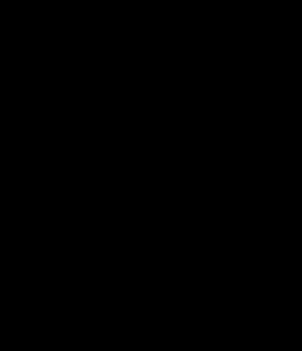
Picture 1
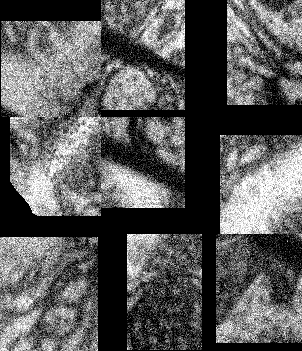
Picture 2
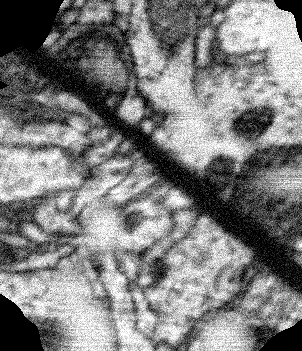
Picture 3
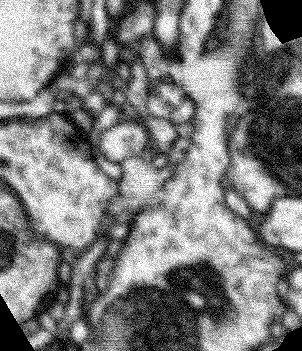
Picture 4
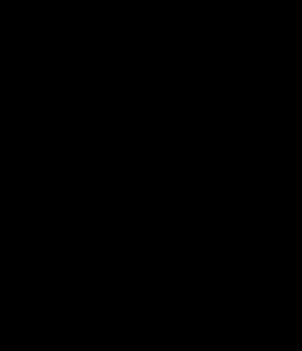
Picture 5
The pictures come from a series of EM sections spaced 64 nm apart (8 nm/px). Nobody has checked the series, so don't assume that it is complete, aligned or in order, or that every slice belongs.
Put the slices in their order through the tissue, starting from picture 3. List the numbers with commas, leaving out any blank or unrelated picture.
3, 2, 4

